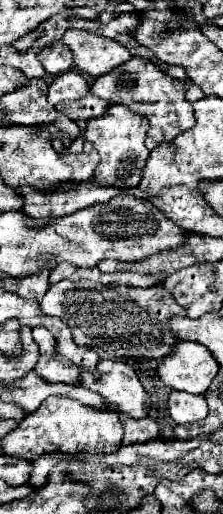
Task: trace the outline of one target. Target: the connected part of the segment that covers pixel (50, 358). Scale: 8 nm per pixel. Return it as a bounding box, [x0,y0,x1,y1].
[33,327,81,383]

